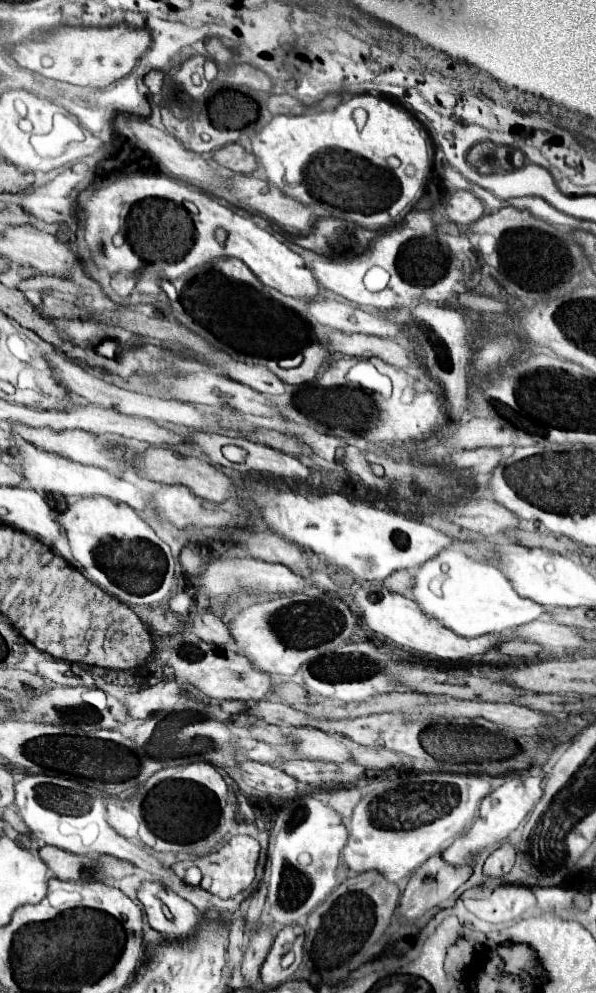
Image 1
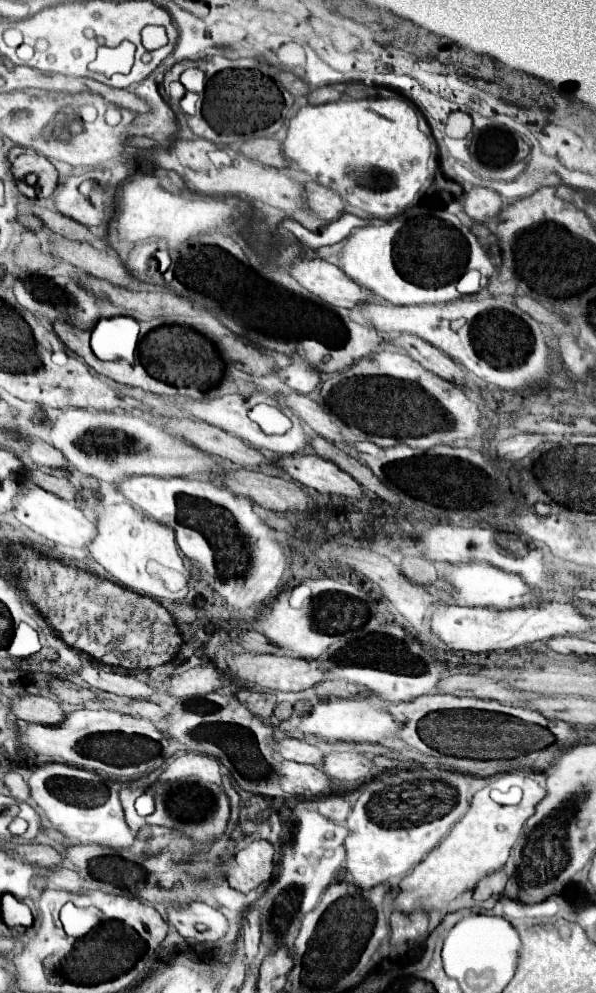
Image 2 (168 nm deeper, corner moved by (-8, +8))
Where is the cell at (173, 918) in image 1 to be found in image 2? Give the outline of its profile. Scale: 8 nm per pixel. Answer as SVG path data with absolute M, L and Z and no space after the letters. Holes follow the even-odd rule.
M191 903L183 909L169 907L169 923L185 937L199 943L217 941L227 935L227 919L207 903Z

